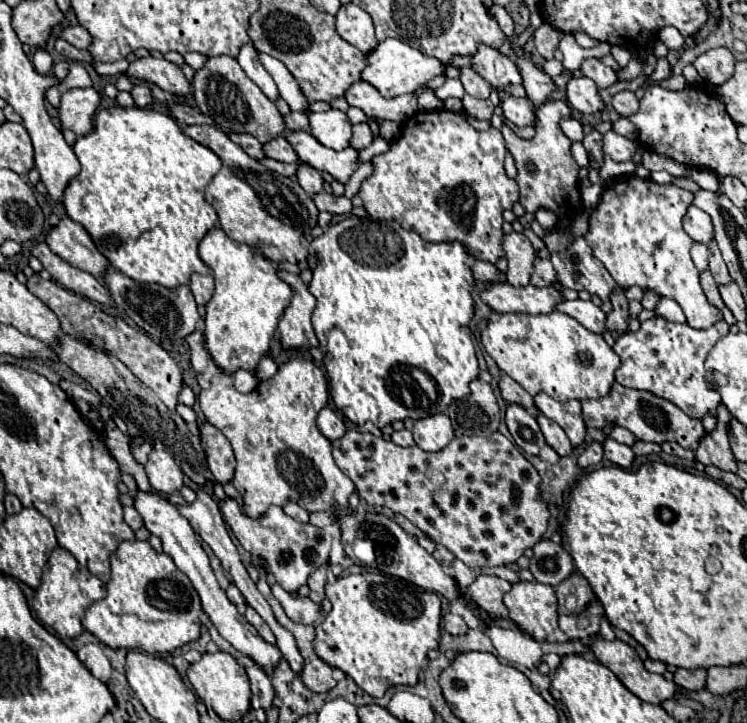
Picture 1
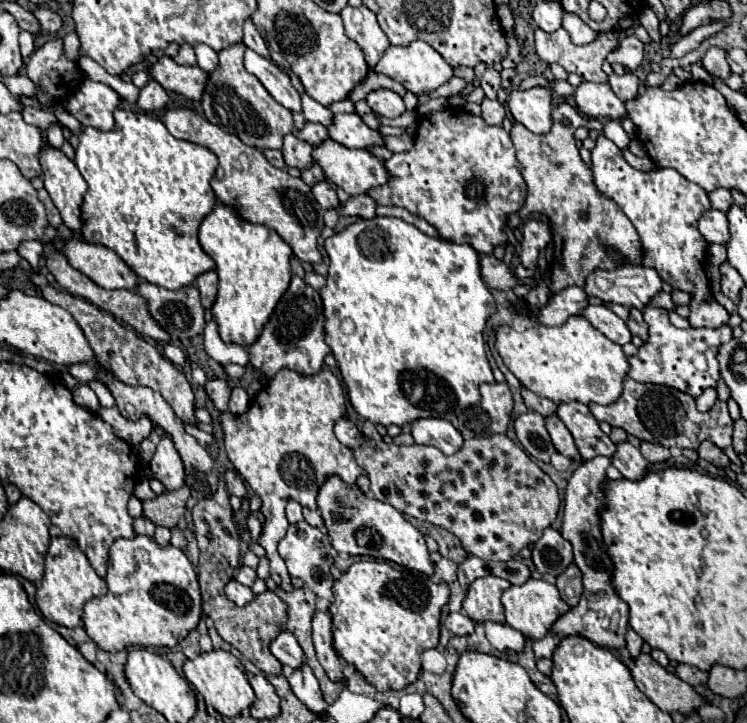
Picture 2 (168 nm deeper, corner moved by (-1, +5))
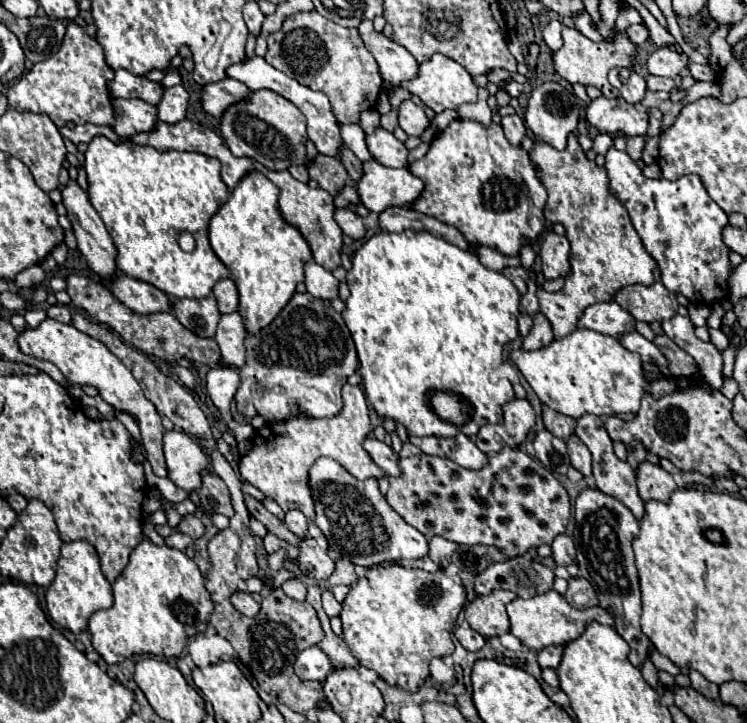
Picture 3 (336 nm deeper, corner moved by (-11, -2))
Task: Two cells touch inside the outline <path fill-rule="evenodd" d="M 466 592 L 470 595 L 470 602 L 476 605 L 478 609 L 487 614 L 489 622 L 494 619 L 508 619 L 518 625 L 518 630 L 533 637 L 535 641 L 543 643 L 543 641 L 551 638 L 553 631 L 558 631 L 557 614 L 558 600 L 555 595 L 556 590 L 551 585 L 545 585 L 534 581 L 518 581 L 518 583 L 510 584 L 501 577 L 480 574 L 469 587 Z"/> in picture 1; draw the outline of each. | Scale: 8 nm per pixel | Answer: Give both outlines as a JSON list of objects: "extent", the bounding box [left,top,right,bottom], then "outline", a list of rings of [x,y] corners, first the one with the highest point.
[{"extent":[466,574,512,622],"outline":[[[480,574],[475,581],[466,588],[466,592],[470,595],[470,602],[485,612],[490,622],[494,619],[508,619],[508,609],[503,603],[503,596],[510,591],[511,587],[512,584],[505,581],[505,579],[501,579],[501,577]]]},{"extent":[503,581,558,643],"outline":[[[518,581],[512,584],[509,592],[503,596],[503,603],[508,609],[508,618],[518,625],[518,630],[533,637],[535,641],[543,643],[543,641],[551,638],[553,631],[558,631],[558,618],[557,614],[558,600],[555,595],[556,590],[551,585],[545,585],[534,581]]]}]

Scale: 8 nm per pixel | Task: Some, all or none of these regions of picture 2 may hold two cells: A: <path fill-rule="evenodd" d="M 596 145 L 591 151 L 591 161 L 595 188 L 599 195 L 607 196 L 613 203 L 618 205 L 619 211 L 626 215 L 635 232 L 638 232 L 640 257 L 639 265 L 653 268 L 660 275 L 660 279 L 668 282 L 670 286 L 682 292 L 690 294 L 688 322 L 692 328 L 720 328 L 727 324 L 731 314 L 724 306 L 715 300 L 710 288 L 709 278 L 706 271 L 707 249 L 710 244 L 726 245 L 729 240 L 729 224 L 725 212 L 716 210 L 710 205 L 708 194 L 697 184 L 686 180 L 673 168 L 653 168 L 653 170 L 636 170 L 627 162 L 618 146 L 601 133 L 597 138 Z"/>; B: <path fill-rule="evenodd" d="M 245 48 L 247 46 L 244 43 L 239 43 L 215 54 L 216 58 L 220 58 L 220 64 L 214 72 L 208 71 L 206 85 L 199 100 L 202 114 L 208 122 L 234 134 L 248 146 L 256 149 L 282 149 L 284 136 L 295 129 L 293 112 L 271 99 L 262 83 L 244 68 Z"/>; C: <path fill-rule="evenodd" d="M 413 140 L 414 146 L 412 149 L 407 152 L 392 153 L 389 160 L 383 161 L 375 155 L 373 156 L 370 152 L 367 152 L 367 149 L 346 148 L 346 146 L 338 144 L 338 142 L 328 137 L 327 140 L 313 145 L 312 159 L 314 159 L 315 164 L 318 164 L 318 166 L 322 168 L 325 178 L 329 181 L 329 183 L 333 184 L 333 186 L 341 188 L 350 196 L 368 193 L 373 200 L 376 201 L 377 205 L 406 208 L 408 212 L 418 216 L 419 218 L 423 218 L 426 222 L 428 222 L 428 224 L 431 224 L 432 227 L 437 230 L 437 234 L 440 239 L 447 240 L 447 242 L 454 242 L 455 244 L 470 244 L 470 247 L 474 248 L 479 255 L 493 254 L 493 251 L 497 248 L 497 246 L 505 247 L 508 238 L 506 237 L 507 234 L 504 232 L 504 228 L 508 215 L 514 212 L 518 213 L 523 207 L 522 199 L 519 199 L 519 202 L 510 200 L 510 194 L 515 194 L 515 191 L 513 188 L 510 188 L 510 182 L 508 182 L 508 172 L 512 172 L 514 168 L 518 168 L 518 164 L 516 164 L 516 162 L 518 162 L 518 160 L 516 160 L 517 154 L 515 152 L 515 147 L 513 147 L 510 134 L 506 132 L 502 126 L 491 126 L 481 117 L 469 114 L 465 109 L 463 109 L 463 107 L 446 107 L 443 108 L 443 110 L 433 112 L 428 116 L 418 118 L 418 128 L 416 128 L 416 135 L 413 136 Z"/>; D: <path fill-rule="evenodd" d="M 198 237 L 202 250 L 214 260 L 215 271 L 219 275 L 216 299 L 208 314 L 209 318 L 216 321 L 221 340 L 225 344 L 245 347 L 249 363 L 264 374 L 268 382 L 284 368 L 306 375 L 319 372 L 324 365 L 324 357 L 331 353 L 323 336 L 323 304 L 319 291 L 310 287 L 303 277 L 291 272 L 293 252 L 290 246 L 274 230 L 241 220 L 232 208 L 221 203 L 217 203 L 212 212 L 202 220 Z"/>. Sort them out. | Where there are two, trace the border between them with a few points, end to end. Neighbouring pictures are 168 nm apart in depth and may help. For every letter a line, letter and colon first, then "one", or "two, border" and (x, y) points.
A: two, border (710, 206), (697, 220), (697, 229), (709, 244)
B: one
C: two, border (384, 161), (383, 165), (388, 174), (387, 180), (383, 184), (374, 185), (366, 192)
D: two, border (292, 274), (289, 286), (279, 298), (259, 336), (250, 345), (245, 347)

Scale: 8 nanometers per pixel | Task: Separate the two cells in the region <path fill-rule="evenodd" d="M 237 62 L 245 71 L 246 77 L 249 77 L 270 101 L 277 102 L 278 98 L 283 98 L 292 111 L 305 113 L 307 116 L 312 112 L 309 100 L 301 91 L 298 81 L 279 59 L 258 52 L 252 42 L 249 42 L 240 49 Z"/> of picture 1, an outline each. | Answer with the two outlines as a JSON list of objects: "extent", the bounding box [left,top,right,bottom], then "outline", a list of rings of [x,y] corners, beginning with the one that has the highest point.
[{"extent":[237,42,280,102],"outline":[[[252,42],[242,46],[237,56],[237,62],[245,71],[246,77],[249,77],[249,80],[253,81],[253,84],[257,85],[270,101],[277,102],[277,99],[280,98],[277,84],[270,73],[263,67],[263,64],[261,64],[258,50],[255,49]]]},{"extent":[258,52,312,116],"outline":[[[258,52],[258,56],[263,67],[265,67],[266,71],[268,71],[275,80],[280,98],[286,101],[292,111],[305,113],[305,115],[308,116],[312,112],[309,107],[309,100],[307,100],[307,97],[305,97],[301,91],[298,81],[291,75],[289,69],[285,67],[282,61],[272,57],[272,55]]]}]

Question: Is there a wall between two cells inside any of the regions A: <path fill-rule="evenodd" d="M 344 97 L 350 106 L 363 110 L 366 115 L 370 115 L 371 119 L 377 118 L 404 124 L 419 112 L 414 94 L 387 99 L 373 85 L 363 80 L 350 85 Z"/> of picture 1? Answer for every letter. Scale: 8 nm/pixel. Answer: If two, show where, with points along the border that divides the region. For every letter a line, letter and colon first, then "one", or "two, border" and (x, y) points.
A: one

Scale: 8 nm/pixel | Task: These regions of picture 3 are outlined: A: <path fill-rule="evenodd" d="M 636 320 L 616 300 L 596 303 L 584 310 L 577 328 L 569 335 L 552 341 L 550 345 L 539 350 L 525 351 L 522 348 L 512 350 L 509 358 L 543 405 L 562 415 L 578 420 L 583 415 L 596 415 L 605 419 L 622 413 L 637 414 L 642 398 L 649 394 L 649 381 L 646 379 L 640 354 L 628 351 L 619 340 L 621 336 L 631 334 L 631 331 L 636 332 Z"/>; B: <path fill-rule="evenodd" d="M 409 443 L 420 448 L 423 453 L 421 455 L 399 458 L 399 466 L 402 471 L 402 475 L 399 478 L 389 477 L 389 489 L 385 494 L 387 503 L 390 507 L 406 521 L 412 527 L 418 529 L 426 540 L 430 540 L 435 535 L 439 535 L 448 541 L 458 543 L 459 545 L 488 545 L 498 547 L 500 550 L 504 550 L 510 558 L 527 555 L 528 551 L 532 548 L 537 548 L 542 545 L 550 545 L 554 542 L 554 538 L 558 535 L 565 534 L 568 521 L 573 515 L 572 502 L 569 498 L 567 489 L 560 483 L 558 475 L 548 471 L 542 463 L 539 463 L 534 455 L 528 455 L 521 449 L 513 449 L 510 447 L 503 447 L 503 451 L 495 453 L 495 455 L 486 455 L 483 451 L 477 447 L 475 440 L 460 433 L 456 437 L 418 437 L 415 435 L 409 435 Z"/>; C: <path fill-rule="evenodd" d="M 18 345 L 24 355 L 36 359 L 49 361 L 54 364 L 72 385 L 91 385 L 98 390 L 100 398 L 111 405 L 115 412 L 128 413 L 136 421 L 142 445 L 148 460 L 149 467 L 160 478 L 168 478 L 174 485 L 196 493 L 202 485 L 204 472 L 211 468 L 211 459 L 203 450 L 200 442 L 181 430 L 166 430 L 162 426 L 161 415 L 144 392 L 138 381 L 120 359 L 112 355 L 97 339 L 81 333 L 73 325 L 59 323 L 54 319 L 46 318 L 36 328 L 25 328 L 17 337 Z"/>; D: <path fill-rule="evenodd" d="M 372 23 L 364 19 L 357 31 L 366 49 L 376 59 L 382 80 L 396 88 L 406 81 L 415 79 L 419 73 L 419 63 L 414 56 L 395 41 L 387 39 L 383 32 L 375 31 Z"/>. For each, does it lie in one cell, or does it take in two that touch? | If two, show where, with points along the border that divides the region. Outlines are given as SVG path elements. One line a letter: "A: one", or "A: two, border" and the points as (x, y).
A: two, border (577, 328), (590, 328), (618, 338)
B: two, border (423, 453), (449, 458), (465, 469), (473, 470), (485, 466), (489, 456)
C: two, border (165, 431), (162, 436), (162, 450), (167, 477)
D: one

